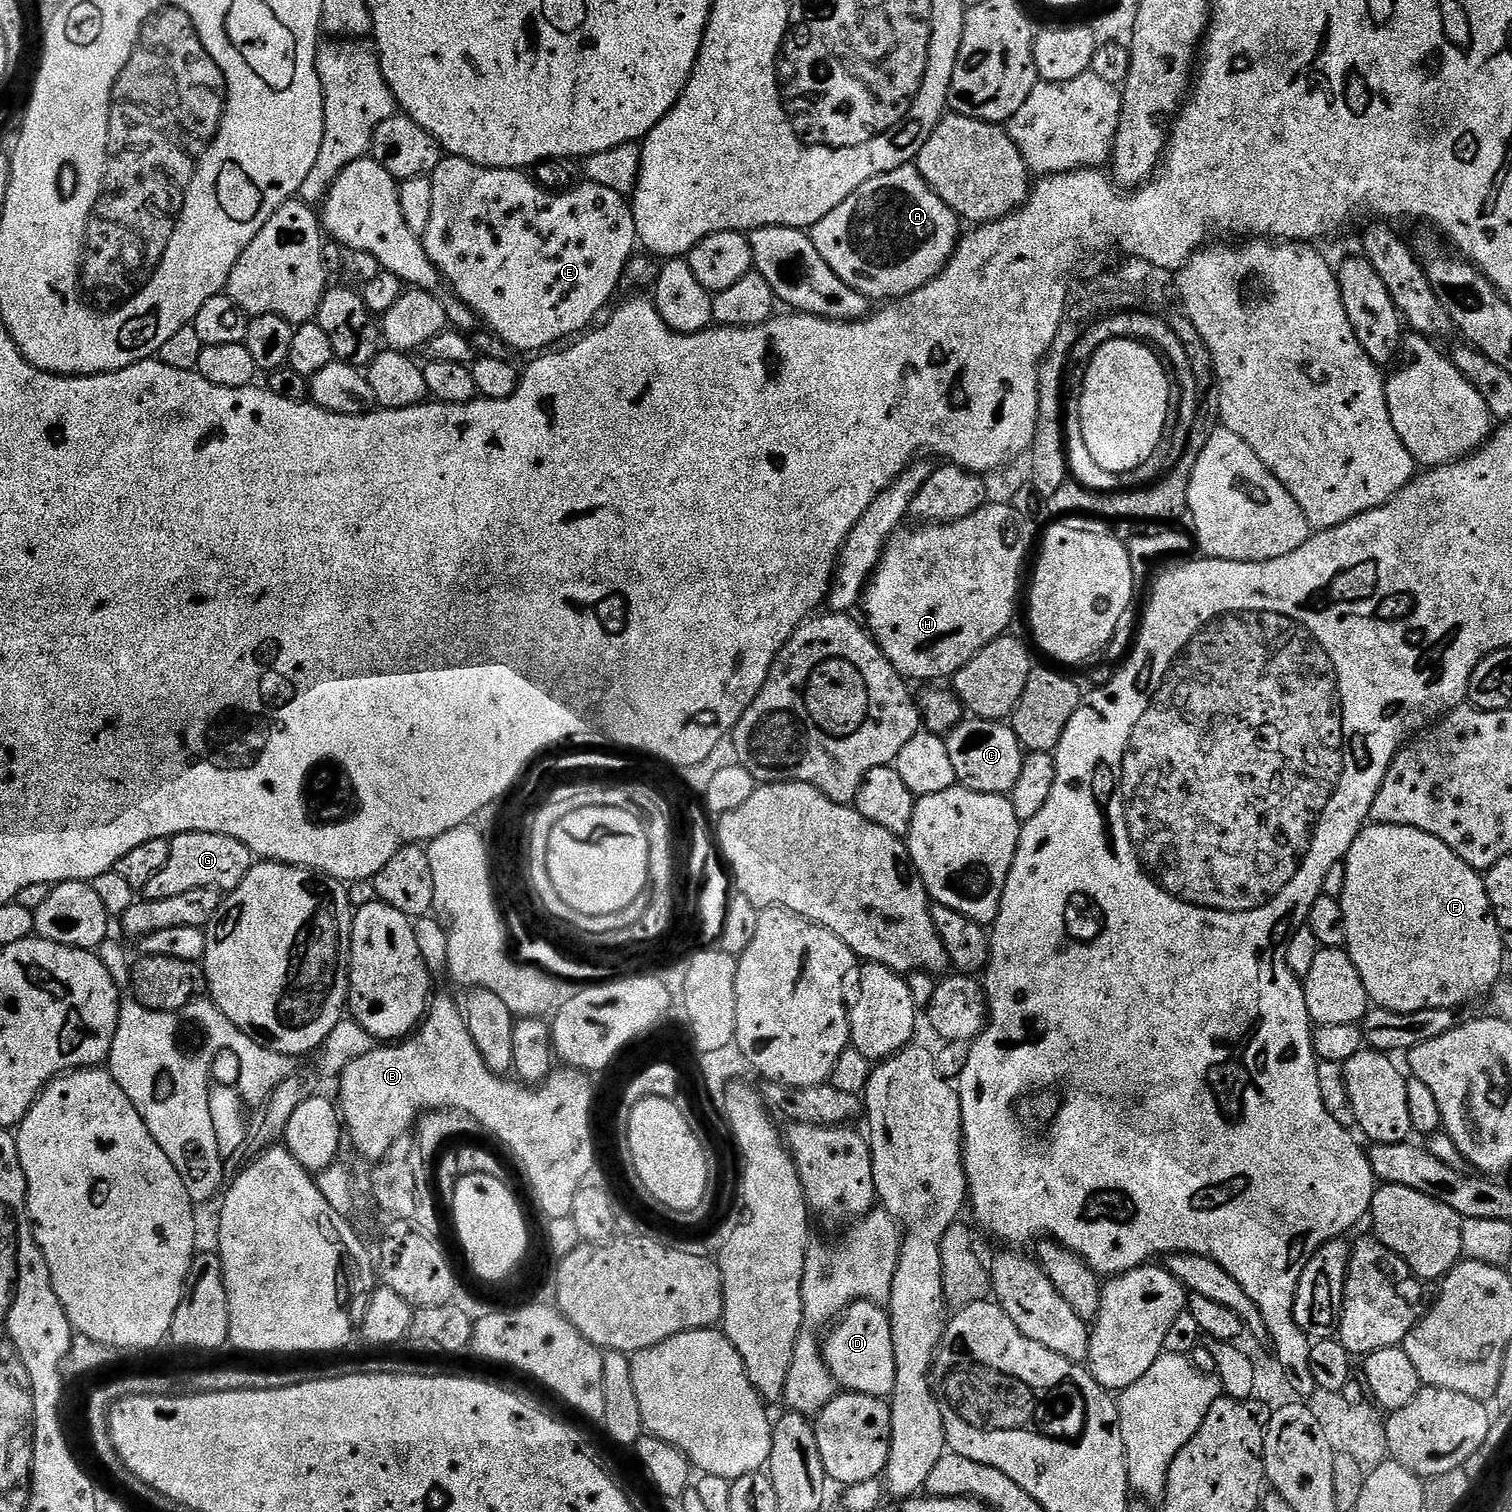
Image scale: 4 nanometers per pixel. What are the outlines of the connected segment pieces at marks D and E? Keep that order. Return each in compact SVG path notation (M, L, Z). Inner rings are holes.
M869 1300L852 1304L831 1325L828 1337L823 1337L824 1361L837 1385L845 1392L857 1392L867 1396L891 1397L894 1390L896 1367L894 1366L894 1338L887 1311Z
M445 155L441 160L440 165L432 172L431 179L435 183L435 207L431 211L429 225L422 237L424 249L432 260L432 265L440 271L447 287L449 284L453 288L449 289L456 299L461 300L471 312L475 312L483 323L484 320L488 323L485 324L487 331L502 338L502 342L509 344L517 353L540 354L569 338L579 337L581 333L597 323L596 315L611 302L616 287L624 280L628 261L632 259L638 248L632 205L625 197L619 196L614 190L606 190L606 186L598 186L591 182L581 182L567 192L545 190L536 185L536 181L527 171L518 168L483 168L474 162L466 162L466 158L449 155Z

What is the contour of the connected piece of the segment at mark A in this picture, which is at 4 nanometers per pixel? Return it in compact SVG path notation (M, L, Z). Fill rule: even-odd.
M904 164L898 170L875 176L870 178L870 182L858 186L846 202L834 206L822 222L810 229L810 235L818 254L822 254L822 262L826 262L826 266L846 282L846 286L872 302L895 302L901 296L909 296L914 290L926 286L948 265L962 235L960 227L962 221L953 208L938 198L915 166Z

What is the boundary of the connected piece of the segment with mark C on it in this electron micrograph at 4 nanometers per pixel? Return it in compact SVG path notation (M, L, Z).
M965 718L947 733L946 750L950 750L950 759L959 787L969 788L978 794L995 796L1011 794L1014 782L1018 782L1018 774L1022 770L1026 755L1011 723L979 718Z

